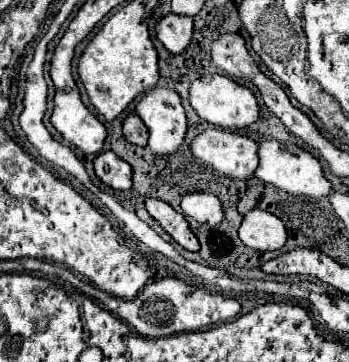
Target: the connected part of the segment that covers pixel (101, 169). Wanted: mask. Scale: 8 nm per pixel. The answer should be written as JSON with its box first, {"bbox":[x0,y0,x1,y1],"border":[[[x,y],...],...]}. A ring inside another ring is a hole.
{"bbox":[94,151,132,191],"border":[[[112,151],[100,153],[94,159],[94,171],[96,171],[96,177],[104,185],[108,185],[116,191],[132,189],[132,169],[130,169],[130,165]]]}

